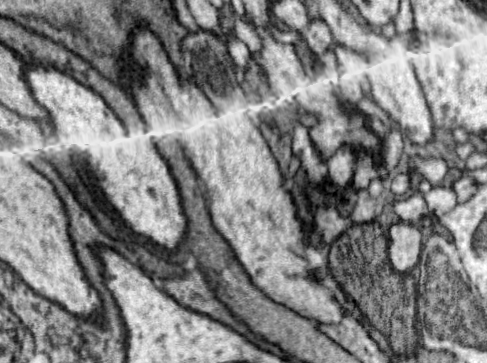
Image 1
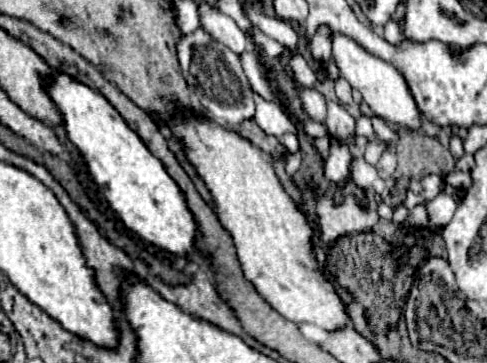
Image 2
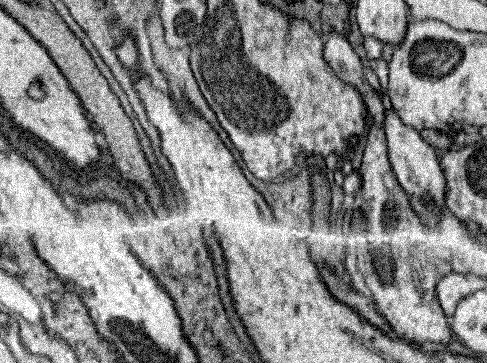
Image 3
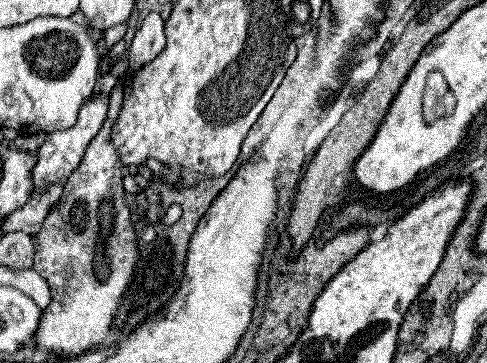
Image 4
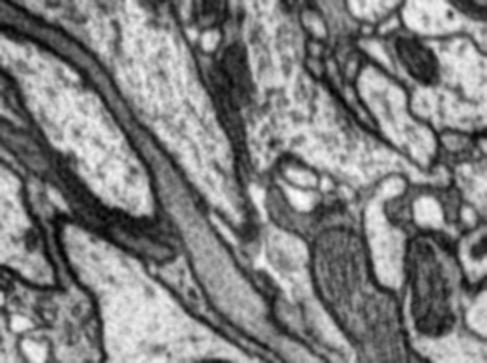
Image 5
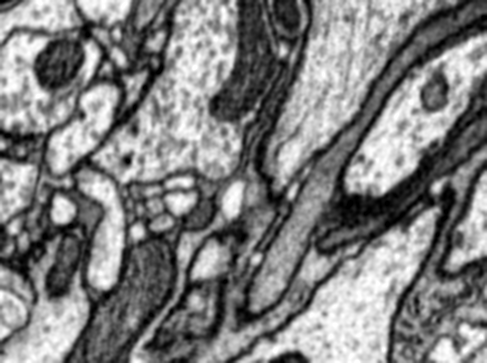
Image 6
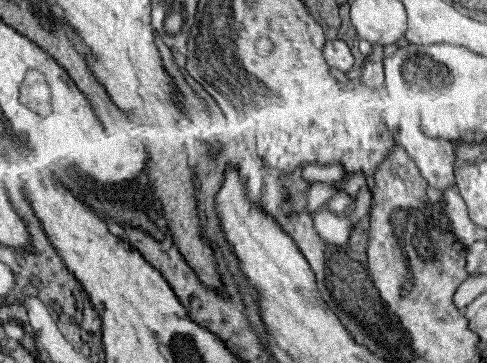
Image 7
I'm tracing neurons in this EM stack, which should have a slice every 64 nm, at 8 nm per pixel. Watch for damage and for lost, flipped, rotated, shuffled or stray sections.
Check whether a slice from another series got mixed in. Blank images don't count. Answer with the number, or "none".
none

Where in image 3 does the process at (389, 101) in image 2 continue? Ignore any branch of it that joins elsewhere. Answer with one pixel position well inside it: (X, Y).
(417, 169)

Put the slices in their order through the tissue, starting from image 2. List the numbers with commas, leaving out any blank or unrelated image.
2, 1, 5, 6, 7, 4, 3

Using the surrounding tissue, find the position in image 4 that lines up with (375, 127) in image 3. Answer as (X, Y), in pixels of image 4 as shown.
(105, 126)

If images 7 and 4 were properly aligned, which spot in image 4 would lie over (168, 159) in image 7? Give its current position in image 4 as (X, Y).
(323, 172)

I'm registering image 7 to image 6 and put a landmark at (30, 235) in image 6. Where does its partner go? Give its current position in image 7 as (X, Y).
(470, 242)

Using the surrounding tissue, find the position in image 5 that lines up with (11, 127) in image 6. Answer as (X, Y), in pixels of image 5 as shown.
(475, 127)

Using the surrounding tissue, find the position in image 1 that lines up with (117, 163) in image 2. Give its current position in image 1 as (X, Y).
(126, 162)

